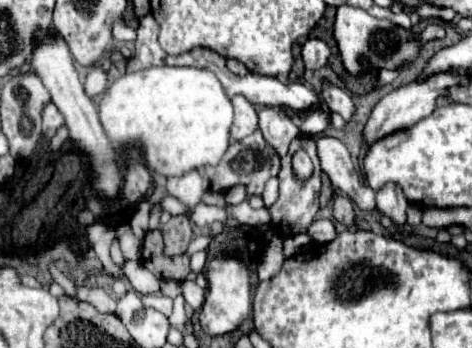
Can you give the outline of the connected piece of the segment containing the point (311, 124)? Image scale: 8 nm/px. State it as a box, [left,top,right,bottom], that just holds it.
[299,109,329,137]

